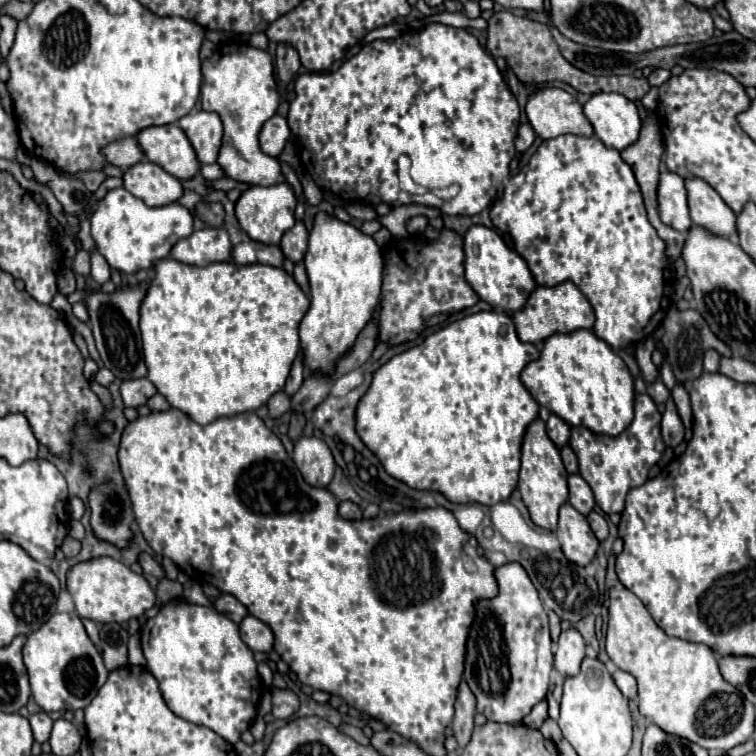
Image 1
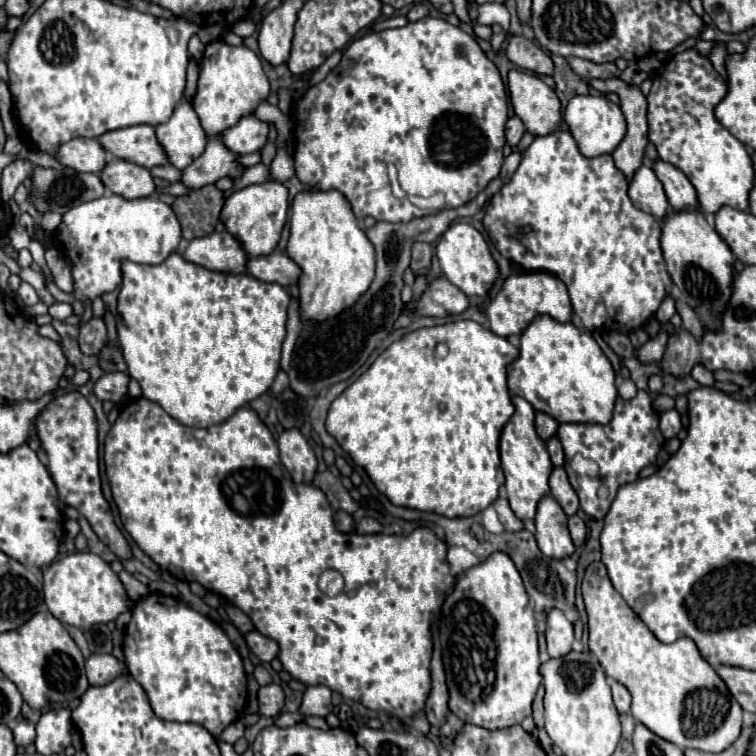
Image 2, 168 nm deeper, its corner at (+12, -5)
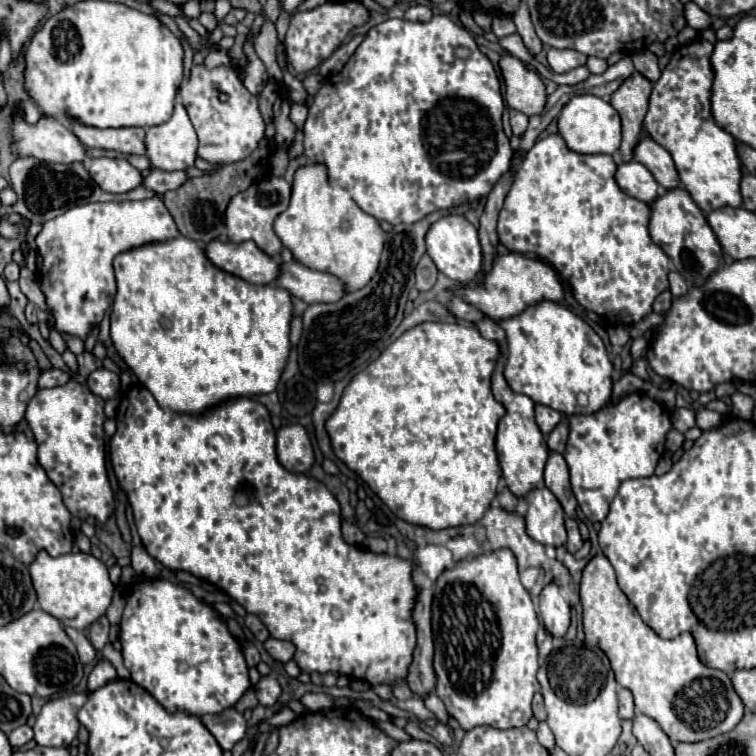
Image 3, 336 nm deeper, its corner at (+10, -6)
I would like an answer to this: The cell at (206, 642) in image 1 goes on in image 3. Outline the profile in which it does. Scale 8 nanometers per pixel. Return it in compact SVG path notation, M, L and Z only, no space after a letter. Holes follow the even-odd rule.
M138 579L130 591L126 609L120 621L120 643L124 665L132 681L144 687L168 711L184 711L194 717L222 713L238 703L250 687L248 667L238 641L228 633L222 617L210 607L200 603L190 591L172 585L166 579Z

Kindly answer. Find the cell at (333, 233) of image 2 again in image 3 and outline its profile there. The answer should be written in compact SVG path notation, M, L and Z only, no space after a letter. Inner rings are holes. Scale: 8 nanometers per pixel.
M306 165L296 171L294 185L292 185L292 199L290 205L284 213L280 213L274 221L274 231L294 255L294 259L310 269L330 273L338 277L346 289L346 293L358 291L366 287L366 283L374 277L374 271L378 269L380 255L382 255L382 235L384 231L380 229L378 221L372 215L366 215L354 199L348 195L346 189L342 187L330 187L328 177L326 177L326 167L322 165Z

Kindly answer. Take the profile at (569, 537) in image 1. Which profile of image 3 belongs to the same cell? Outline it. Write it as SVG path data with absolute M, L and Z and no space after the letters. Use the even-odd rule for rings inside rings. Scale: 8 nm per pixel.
M536 487L528 493L528 513L526 513L526 531L528 535L550 547L566 545L566 527L564 511L558 499L546 487Z

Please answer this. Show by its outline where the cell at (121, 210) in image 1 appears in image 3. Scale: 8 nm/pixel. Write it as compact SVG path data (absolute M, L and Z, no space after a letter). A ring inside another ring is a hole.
M160 197L122 203L88 203L46 221L36 237L38 251L44 257L38 281L54 311L56 329L86 339L92 325L102 321L104 311L116 295L112 259L122 251L148 243L164 243L174 237L178 237L178 227Z

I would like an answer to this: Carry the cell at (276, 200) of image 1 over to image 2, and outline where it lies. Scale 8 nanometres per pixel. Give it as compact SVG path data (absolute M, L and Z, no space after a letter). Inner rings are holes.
M276 180L264 184L252 184L248 188L230 194L220 214L226 230L242 242L244 250L250 256L264 256L276 250L282 228L286 224L286 216L288 216L288 190L284 188L282 182Z

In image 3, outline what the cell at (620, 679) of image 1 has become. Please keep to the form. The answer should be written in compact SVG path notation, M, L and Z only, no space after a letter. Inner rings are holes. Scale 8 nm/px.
M618 689L618 709L620 709L622 719L634 717L634 701L632 701L632 693L628 689Z

